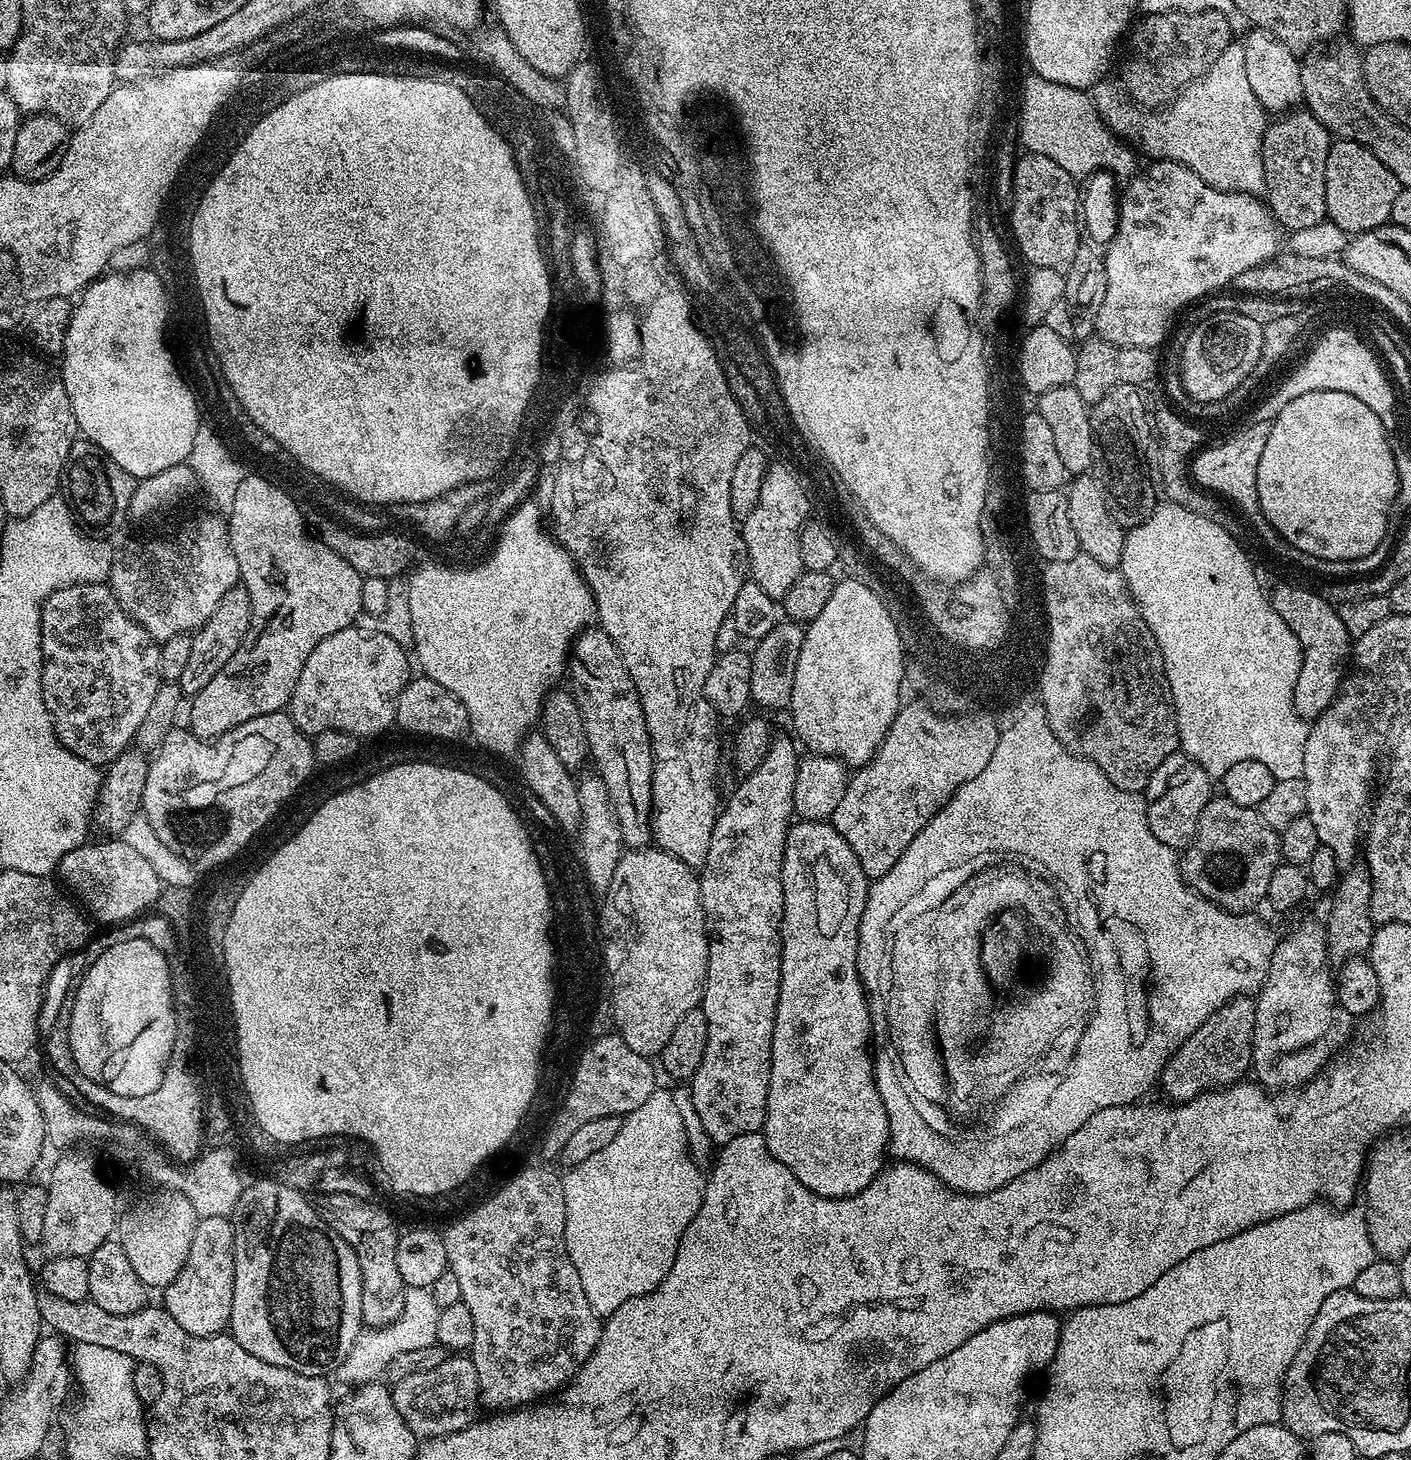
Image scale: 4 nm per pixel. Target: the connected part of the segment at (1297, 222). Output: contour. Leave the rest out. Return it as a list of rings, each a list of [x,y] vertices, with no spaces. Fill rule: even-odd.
[[[1289,110],[1273,120],[1276,121],[1265,127],[1262,138],[1262,166],[1266,170],[1264,196],[1268,211],[1284,230],[1318,226],[1328,215],[1326,164],[1333,137],[1316,115],[1307,110]]]

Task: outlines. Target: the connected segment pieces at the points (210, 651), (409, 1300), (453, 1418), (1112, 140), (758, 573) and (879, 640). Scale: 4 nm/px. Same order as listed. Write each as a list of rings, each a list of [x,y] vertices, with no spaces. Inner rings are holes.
[[[237,586],[226,590],[226,594],[222,597],[222,602],[218,602],[214,614],[210,614],[210,618],[206,618],[206,622],[201,628],[196,629],[192,636],[190,658],[186,667],[182,669],[182,678],[178,681],[180,691],[185,697],[196,696],[198,690],[203,690],[209,684],[210,678],[214,678],[214,674],[218,674],[218,670],[222,670],[222,666],[226,666],[226,662],[230,662],[234,650],[238,650],[238,646],[242,646],[242,638],[246,638],[246,630],[250,626],[251,617],[250,594],[246,589]]]
[[[405,1287],[402,1314],[398,1314],[395,1322],[387,1324],[384,1328],[365,1327],[358,1334],[354,1346],[350,1346],[350,1354],[346,1354],[346,1362],[342,1362],[336,1368],[335,1379],[338,1378],[342,1383],[348,1384],[349,1389],[361,1388],[363,1384],[373,1383],[372,1372],[383,1373],[384,1367],[398,1354],[436,1343],[439,1317],[440,1307],[434,1302],[431,1288]]]
[[[466,1354],[451,1355],[446,1362],[436,1366],[425,1373],[410,1374],[402,1378],[401,1382],[392,1387],[392,1397],[402,1415],[403,1421],[411,1428],[411,1432],[418,1438],[431,1439],[438,1436],[445,1436],[448,1433],[456,1433],[458,1430],[466,1429],[477,1419],[476,1406],[480,1404],[480,1387],[478,1386],[478,1374],[471,1360]]]
[[[1032,74],[1024,84],[1018,111],[1019,143],[1034,154],[1054,158],[1066,174],[1083,178],[1097,170],[1107,170],[1117,177],[1128,178],[1137,171],[1137,153],[1115,136],[1096,109],[1096,101],[1087,91],[1058,86]]]
[[[784,462],[769,463],[762,478],[762,490],[758,490],[758,504],[742,522],[744,545],[748,551],[746,568],[751,583],[762,586],[762,590],[766,590],[774,601],[784,597],[786,590],[794,586],[804,571],[800,529],[808,517],[808,502],[797,473],[791,472],[786,465]]]
[[[841,579],[830,594],[830,602],[826,602],[822,614],[804,628],[790,705],[791,731],[795,739],[803,747],[805,744],[809,753],[817,756],[835,756],[848,766],[868,764],[902,707],[900,692],[904,687],[905,684],[900,681],[900,644],[896,644],[892,620],[884,616],[884,608],[880,608],[877,600],[872,600],[872,595],[864,591],[861,583]]]

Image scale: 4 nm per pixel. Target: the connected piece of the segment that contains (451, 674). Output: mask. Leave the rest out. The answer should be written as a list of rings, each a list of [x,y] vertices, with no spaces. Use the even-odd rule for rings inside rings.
[[[528,498],[528,501],[524,503],[521,501],[502,522],[493,548],[484,559],[467,565],[468,568],[424,566],[418,569],[419,567],[417,567],[407,579],[411,629],[414,632],[412,650],[415,661],[417,658],[423,675],[430,677],[434,682],[438,682],[440,686],[446,686],[446,690],[450,690],[466,706],[471,739],[474,738],[484,749],[494,754],[515,753],[519,749],[521,741],[531,729],[529,727],[531,725],[533,727],[537,723],[545,697],[557,685],[555,683],[562,674],[565,675],[567,671],[567,661],[572,642],[591,623],[595,615],[592,591],[576,567],[572,556],[557,543],[555,537],[551,536],[543,522],[543,512],[540,510],[540,505]]]

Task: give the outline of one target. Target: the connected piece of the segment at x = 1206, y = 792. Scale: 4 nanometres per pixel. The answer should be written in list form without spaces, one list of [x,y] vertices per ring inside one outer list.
[[[1176,751],[1158,770],[1152,772],[1152,777],[1146,789],[1146,799],[1148,801],[1148,821],[1150,830],[1154,830],[1154,838],[1158,842],[1166,842],[1166,846],[1183,850],[1196,832],[1198,818],[1214,795],[1213,777],[1198,766],[1190,757],[1185,756],[1183,751]]]

